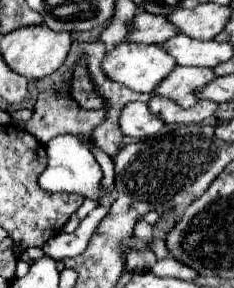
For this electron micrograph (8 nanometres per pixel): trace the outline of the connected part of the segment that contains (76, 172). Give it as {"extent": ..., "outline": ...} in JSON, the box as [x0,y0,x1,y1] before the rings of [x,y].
{"extent":[39,134,109,204],"outline":[[[63,134],[63,136],[49,140],[47,142],[47,156],[49,156],[49,164],[47,164],[45,172],[39,176],[39,186],[43,190],[47,190],[47,192],[73,192],[73,194],[79,194],[83,198],[95,200],[99,204],[101,204],[101,200],[105,200],[109,196],[109,192],[101,184],[103,182],[101,166],[93,158],[87,144],[83,144],[79,138],[75,138],[71,134]]]}

